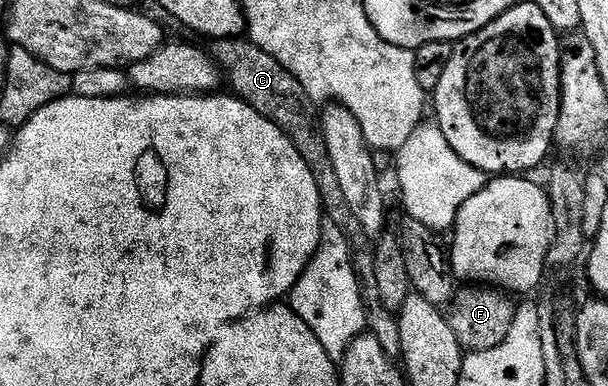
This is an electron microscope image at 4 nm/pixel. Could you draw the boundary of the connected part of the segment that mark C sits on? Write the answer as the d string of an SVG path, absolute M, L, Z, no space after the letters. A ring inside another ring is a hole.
M219 38L215 39L211 46L212 48L209 47L208 53L224 73L227 83L229 84L230 82L233 88L231 88L231 91L237 97L247 102L250 107L256 109L256 112L260 112L262 116L272 120L277 127L280 127L284 132L284 136L288 136L288 140L292 140L296 152L300 152L304 164L308 164L308 168L312 172L312 180L316 180L316 192L320 192L323 215L329 221L334 222L336 228L340 228L340 232L344 232L344 236L350 245L350 250L354 254L354 267L358 273L358 282L362 285L362 303L366 313L366 330L373 334L376 340L380 340L380 346L384 348L384 352L388 352L390 358L395 360L401 359L402 341L400 340L398 314L389 311L384 306L383 301L380 300L379 282L376 280L376 260L374 259L375 243L368 236L368 232L364 232L360 219L357 218L356 212L352 212L352 207L349 206L343 190L340 189L340 180L336 176L336 168L332 165L332 156L328 156L328 144L324 140L321 115L317 103L314 103L305 92L303 85L278 60L273 59L272 56L268 55L268 52L264 52L262 48L248 38Z

